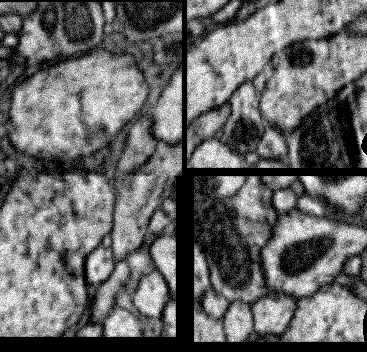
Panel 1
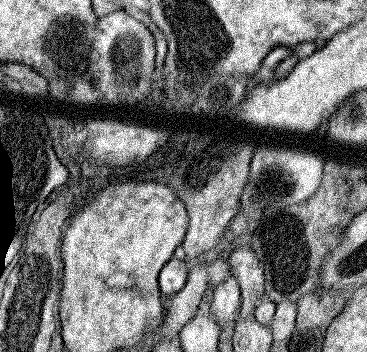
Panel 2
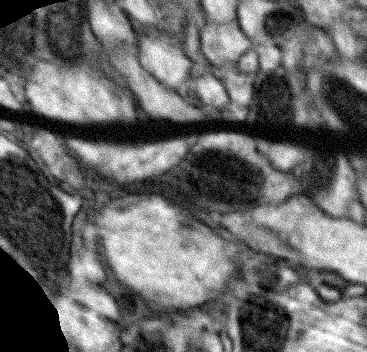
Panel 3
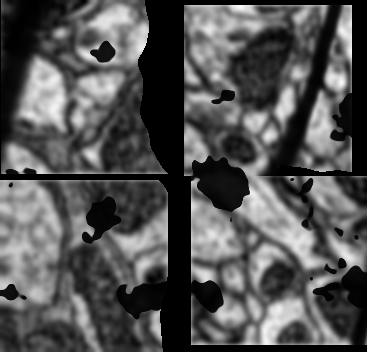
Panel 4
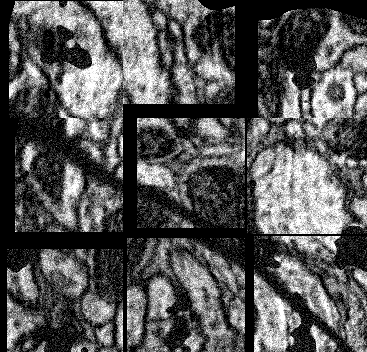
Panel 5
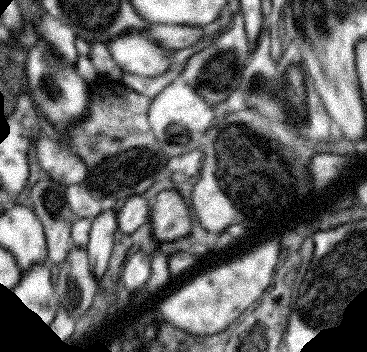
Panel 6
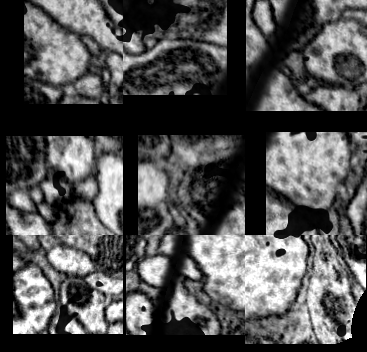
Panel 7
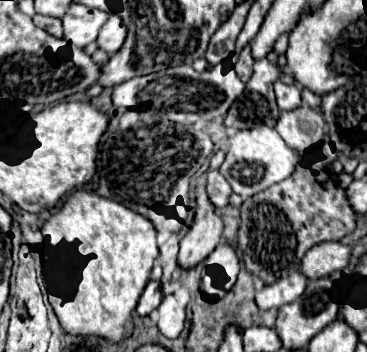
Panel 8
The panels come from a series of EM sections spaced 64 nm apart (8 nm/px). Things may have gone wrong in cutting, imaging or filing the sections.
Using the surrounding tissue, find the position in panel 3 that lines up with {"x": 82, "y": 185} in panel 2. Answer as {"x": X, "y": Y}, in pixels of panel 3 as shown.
{"x": 94, "y": 186}

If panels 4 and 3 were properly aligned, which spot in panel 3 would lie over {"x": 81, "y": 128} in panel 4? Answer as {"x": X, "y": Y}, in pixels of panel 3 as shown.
{"x": 84, "y": 227}

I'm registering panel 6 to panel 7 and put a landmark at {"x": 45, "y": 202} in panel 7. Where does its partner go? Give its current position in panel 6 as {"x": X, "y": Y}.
{"x": 84, "y": 52}

